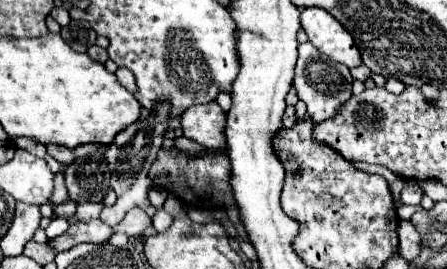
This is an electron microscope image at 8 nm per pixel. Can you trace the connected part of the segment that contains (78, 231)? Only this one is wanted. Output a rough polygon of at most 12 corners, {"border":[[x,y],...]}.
{"border":[[101,219],[75,221],[57,239],[55,251],[79,243],[103,245],[113,229]]}

